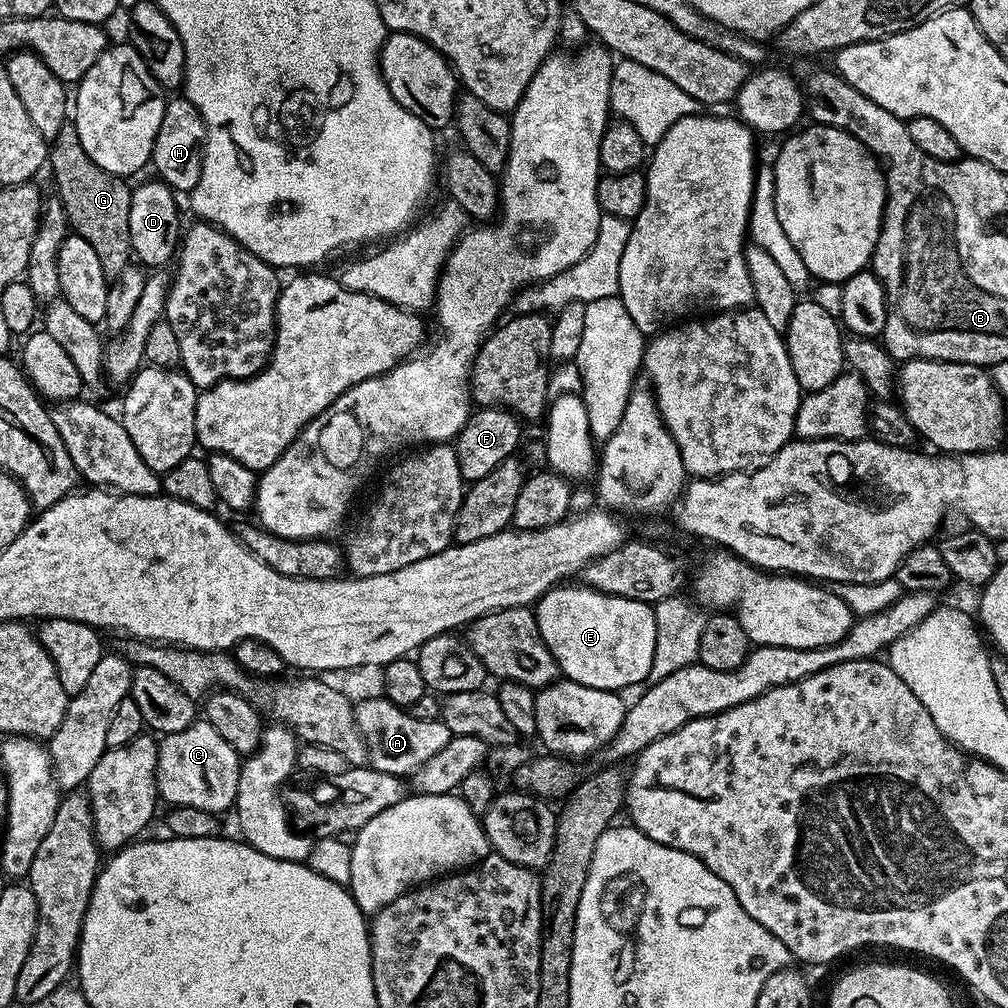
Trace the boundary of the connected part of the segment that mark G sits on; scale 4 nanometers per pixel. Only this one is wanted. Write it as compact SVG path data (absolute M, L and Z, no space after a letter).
M65 122L62 130L58 130L58 134L50 141L47 167L52 168L55 195L64 204L71 231L86 238L86 242L94 246L102 262L102 270L109 278L122 274L122 270L130 267L134 260L130 246L132 188L129 181L102 170L102 166L98 166L98 162L86 154L82 138L78 138L78 130L72 122Z

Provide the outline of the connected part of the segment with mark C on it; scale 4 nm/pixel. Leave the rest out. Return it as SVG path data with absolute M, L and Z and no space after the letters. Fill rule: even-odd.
M200 718L177 733L165 735L159 741L156 791L168 806L194 806L215 814L224 814L236 803L241 756L210 726Z

